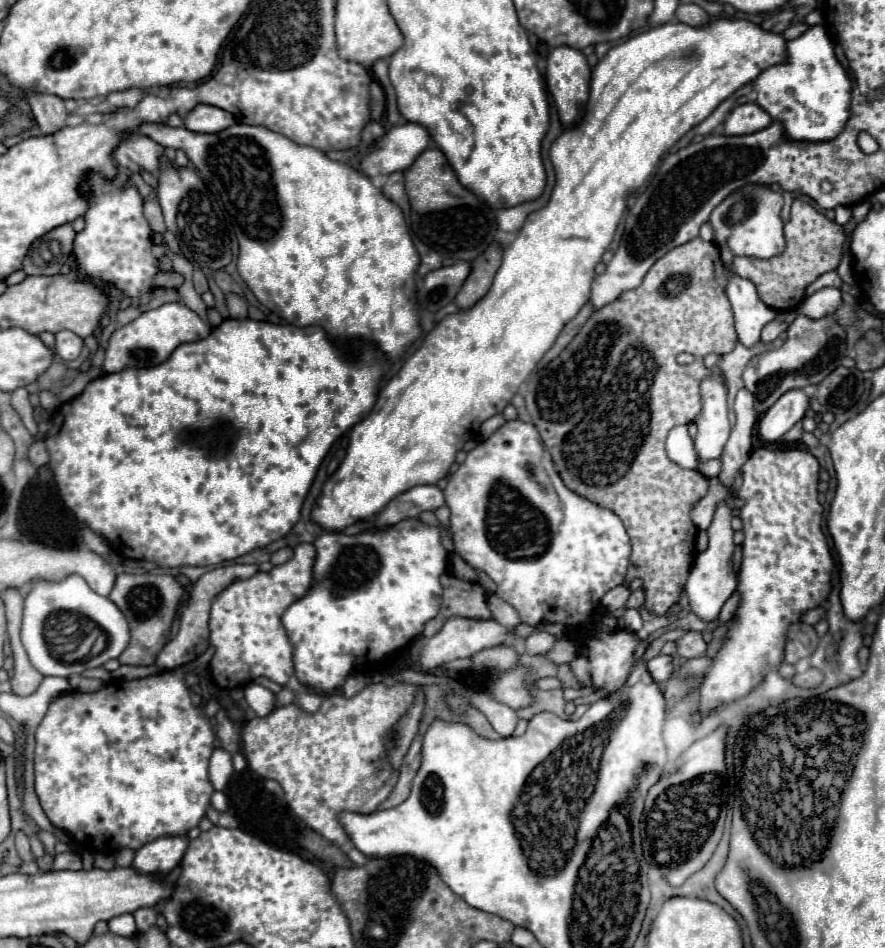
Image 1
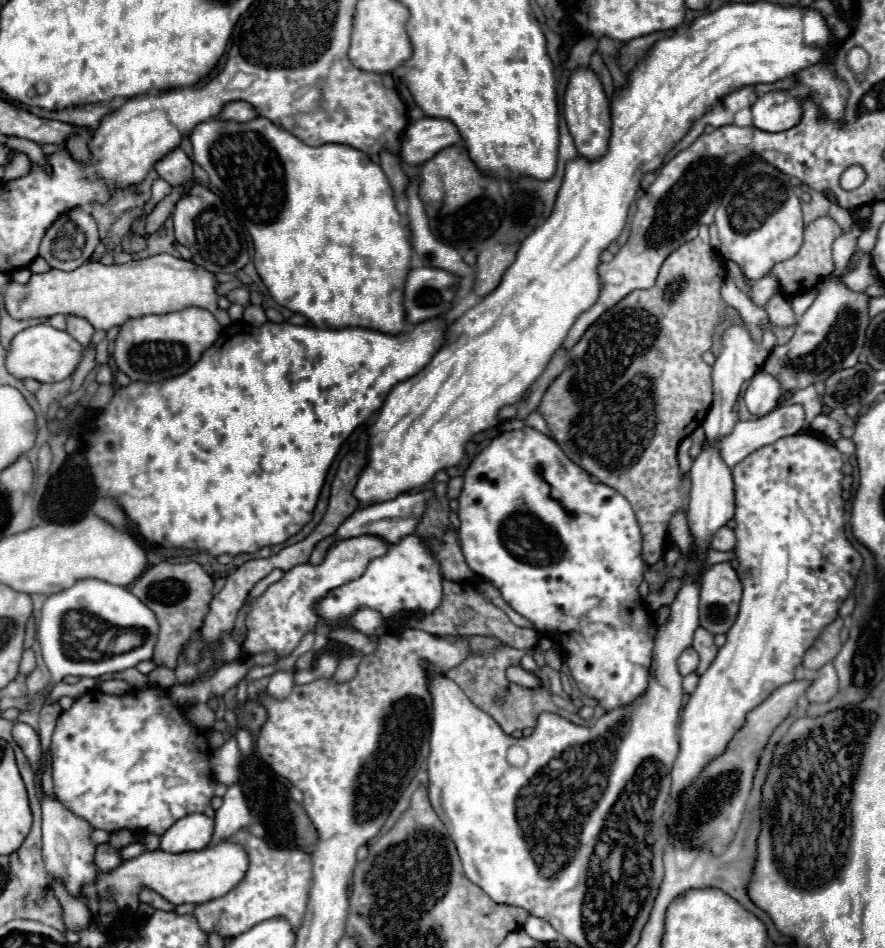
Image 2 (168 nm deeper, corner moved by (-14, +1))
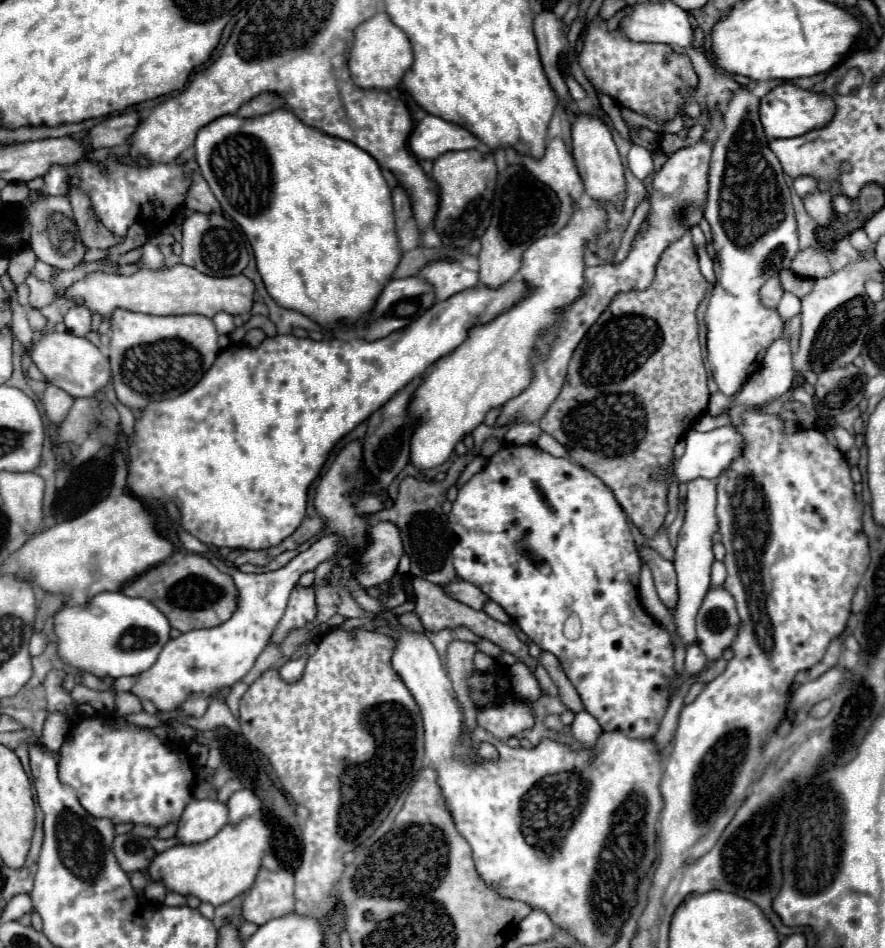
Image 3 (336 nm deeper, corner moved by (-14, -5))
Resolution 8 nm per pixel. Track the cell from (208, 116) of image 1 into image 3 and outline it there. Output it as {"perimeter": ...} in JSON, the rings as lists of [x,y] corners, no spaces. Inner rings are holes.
{"perimeter":[[[266,93],[266,95],[258,95],[254,97],[252,101],[244,103],[240,109],[238,109],[238,117],[242,119],[250,119],[250,117],[258,117],[258,115],[264,115],[264,113],[270,113],[270,111],[276,111],[284,105],[284,101],[278,97],[278,95],[272,95],[272,93]]]}

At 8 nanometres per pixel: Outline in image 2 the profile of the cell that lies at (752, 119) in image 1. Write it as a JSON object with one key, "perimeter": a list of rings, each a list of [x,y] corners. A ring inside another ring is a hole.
{"perimeter":[[[768,91],[752,105],[752,115],[762,131],[786,131],[800,123],[802,103],[788,91]]]}

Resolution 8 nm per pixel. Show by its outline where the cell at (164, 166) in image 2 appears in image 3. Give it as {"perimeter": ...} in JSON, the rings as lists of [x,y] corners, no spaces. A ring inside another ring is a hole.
{"perimeter":[[[200,171],[192,173],[192,185],[190,191],[184,195],[184,205],[192,211],[202,211],[202,213],[212,213],[212,211],[222,211],[220,203],[212,195],[206,179],[200,175]]]}

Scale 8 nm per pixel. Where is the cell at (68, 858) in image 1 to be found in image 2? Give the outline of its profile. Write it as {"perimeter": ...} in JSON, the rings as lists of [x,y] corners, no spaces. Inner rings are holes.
{"perimeter":[[[102,843],[96,849],[96,865],[100,871],[114,871],[122,863],[120,851],[114,849],[110,843]]]}

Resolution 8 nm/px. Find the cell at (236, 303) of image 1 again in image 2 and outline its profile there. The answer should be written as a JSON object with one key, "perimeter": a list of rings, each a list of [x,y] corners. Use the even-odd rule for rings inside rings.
{"perimeter":[[[250,305],[250,307],[246,307],[246,309],[244,309],[244,321],[246,321],[246,323],[250,323],[250,325],[254,325],[254,327],[260,327],[260,325],[264,325],[268,319],[266,319],[266,315],[264,315],[264,309],[262,309],[262,307]]]}

